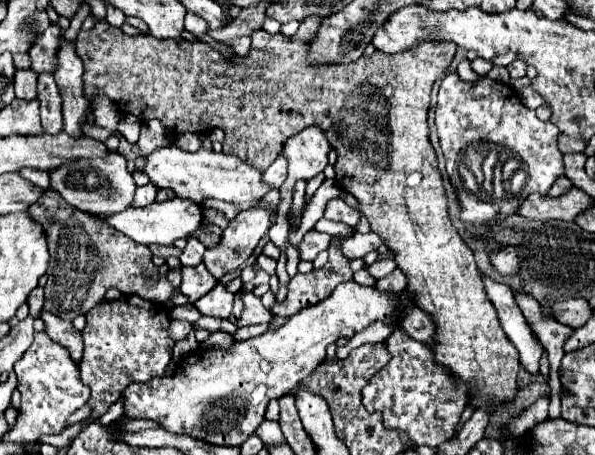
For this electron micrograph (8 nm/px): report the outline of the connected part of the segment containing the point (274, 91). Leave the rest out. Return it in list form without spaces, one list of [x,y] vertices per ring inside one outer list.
[[[309,17],[307,21],[303,21],[303,25],[299,27],[299,33],[295,33],[293,37],[285,37],[281,33],[277,35],[271,35],[271,33],[265,33],[265,31],[257,31],[253,33],[253,43],[251,43],[251,51],[245,55],[245,57],[239,57],[239,55],[233,55],[233,57],[225,57],[219,49],[211,47],[209,43],[203,43],[203,41],[185,41],[185,39],[153,39],[151,35],[139,35],[139,37],[129,37],[125,35],[121,29],[117,27],[111,27],[107,21],[97,21],[97,25],[91,29],[91,31],[79,31],[79,37],[75,41],[75,49],[77,49],[77,55],[81,57],[83,65],[85,65],[85,95],[93,95],[93,93],[103,93],[107,95],[111,101],[117,103],[119,111],[121,113],[131,113],[135,115],[139,121],[149,121],[149,119],[159,119],[163,123],[163,127],[171,133],[171,135],[179,135],[179,133],[201,133],[201,131],[209,131],[211,127],[219,127],[225,131],[225,139],[223,139],[223,153],[227,155],[237,155],[239,159],[245,159],[247,163],[255,163],[255,167],[261,167],[261,169],[267,169],[275,159],[277,155],[281,153],[285,141],[293,135],[297,135],[299,131],[303,131],[305,127],[309,125],[317,125],[325,131],[331,147],[337,151],[337,163],[333,165],[335,167],[335,179],[339,183],[341,189],[345,189],[347,193],[351,193],[365,217],[369,219],[371,223],[371,231],[377,233],[383,241],[385,241],[385,247],[389,251],[393,251],[393,259],[397,263],[397,267],[405,273],[407,277],[407,287],[405,287],[405,293],[409,295],[409,299],[415,303],[415,307],[423,309],[425,313],[429,313],[433,317],[433,323],[435,323],[435,335],[433,335],[433,357],[435,357],[435,363],[437,365],[445,365],[449,369],[449,373],[453,373],[453,377],[461,379],[463,383],[469,385],[469,391],[467,391],[467,403],[473,407],[473,409],[479,409],[479,407],[485,407],[485,405],[491,405],[493,409],[499,407],[501,403],[513,403],[515,401],[515,395],[517,395],[517,371],[519,371],[519,355],[517,355],[517,349],[513,347],[513,343],[507,339],[507,335],[503,333],[501,329],[501,323],[497,319],[497,311],[493,307],[493,303],[489,301],[487,293],[485,293],[485,285],[483,285],[483,277],[475,265],[475,259],[473,259],[473,251],[467,247],[467,243],[459,237],[459,233],[455,231],[455,227],[451,225],[451,219],[449,219],[449,205],[447,205],[447,195],[445,195],[445,189],[443,189],[443,181],[441,181],[441,173],[437,169],[437,155],[429,143],[429,125],[427,125],[427,111],[429,111],[429,95],[431,95],[431,87],[433,83],[447,71],[447,67],[451,65],[453,61],[453,55],[455,55],[455,49],[457,45],[455,43],[449,43],[449,41],[419,41],[415,47],[411,49],[405,49],[397,55],[385,54],[382,51],[375,50],[371,55],[361,56],[357,61],[353,63],[347,63],[347,65],[335,65],[335,67],[309,67],[305,63],[305,51],[309,51],[309,39],[313,37],[313,33],[317,31],[317,23],[321,23],[321,19],[315,19],[315,17]]]

